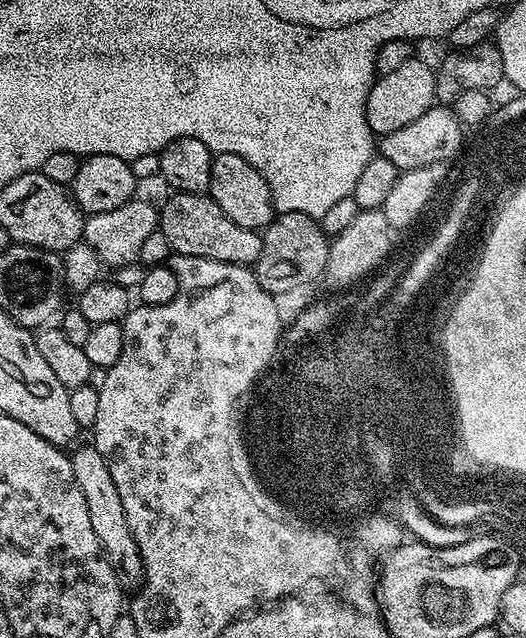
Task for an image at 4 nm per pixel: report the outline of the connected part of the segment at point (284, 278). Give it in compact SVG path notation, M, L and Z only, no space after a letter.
M280 213L274 218L268 227L264 228L261 235L261 252L255 264L255 274L259 285L264 291L268 291L274 297L282 297L288 291L297 291L308 283L320 280L325 274L329 245L331 239L323 233L320 222L303 213Z

